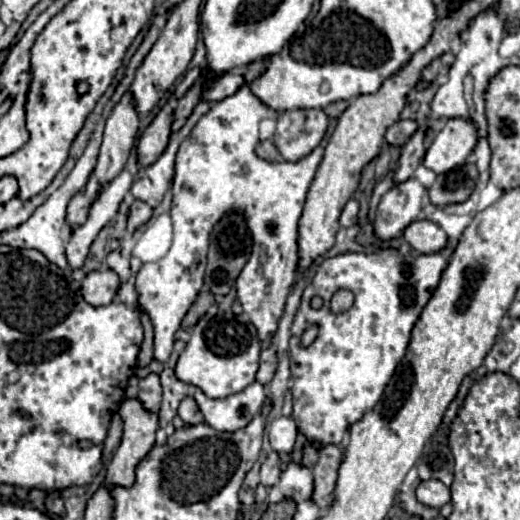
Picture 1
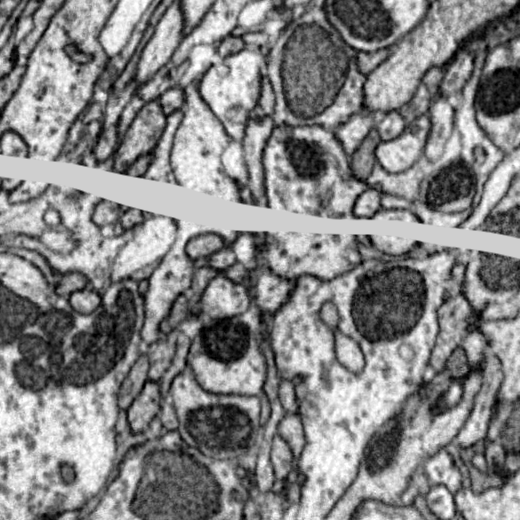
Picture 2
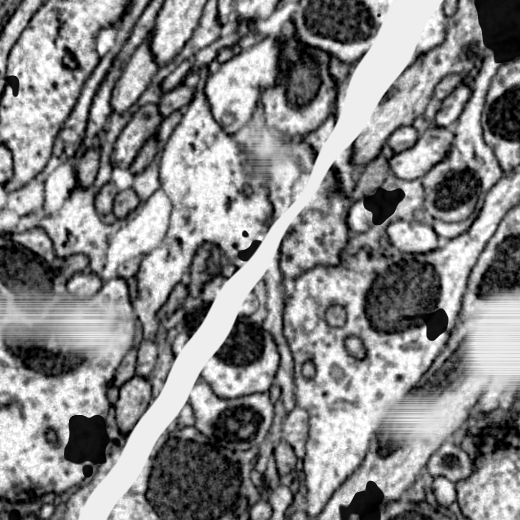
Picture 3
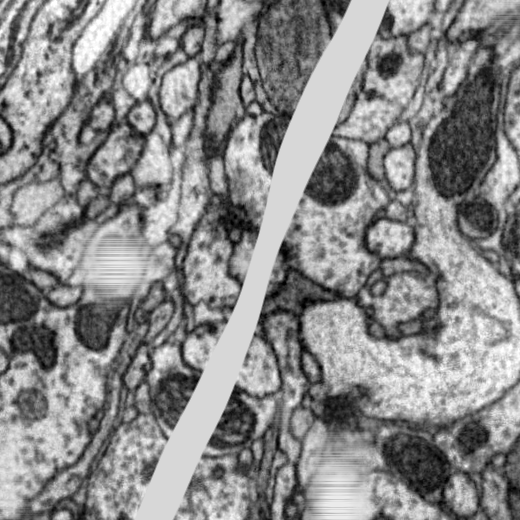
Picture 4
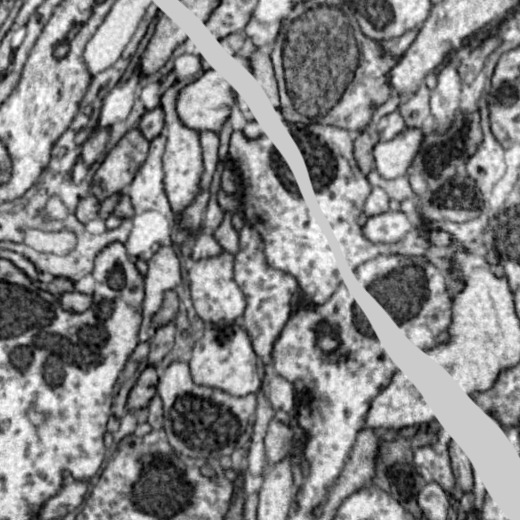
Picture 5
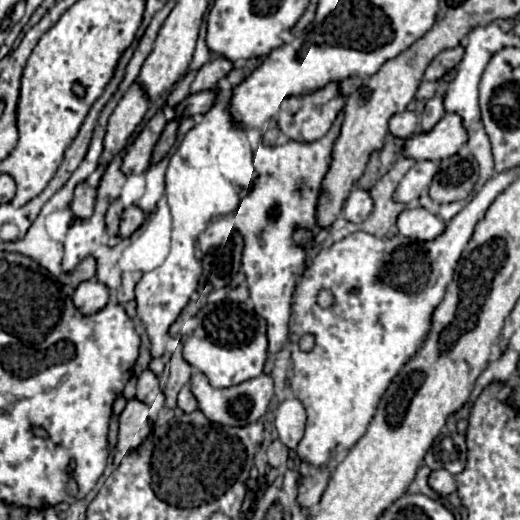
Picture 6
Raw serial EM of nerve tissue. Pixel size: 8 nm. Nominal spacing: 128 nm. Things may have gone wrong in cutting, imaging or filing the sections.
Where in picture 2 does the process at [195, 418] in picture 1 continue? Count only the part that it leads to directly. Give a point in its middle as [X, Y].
[169, 416]

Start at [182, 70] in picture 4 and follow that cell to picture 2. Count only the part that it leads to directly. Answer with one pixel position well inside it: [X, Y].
[230, 97]

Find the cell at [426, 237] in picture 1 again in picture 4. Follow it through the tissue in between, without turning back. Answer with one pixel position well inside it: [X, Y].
[389, 239]

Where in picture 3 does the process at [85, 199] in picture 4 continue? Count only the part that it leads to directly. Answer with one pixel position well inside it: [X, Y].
[104, 202]

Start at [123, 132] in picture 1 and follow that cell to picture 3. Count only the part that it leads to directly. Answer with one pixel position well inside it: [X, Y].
[139, 75]

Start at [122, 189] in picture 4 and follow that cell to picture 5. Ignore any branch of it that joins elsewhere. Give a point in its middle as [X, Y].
[124, 211]

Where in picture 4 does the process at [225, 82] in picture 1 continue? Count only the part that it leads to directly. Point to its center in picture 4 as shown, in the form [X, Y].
[143, 119]

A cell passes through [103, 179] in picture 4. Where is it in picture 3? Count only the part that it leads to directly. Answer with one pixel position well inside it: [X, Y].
[146, 124]

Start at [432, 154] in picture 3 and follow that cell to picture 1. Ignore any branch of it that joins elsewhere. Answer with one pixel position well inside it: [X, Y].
[451, 147]

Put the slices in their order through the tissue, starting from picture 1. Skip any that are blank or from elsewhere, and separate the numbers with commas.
1, 6, 3, 2, 5, 4

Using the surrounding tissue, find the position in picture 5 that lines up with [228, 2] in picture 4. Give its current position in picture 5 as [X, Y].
[255, 4]

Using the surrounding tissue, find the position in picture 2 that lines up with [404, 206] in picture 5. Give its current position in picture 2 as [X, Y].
[401, 202]

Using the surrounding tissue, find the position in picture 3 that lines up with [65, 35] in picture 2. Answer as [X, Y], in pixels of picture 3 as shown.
[47, 32]

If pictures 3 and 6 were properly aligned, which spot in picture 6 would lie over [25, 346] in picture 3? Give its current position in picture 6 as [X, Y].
[27, 359]

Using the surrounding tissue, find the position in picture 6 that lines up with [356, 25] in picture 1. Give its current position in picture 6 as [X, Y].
[361, 16]

